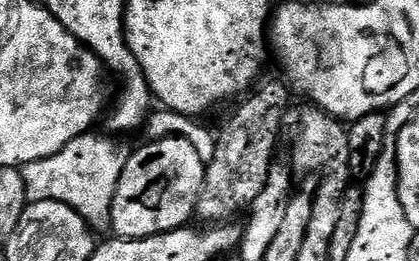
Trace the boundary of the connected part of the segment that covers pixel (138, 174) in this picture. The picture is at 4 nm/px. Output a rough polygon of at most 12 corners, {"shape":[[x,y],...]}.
{"shape":[[187,139],[129,156],[112,231],[147,239],[191,222],[206,165]]}

